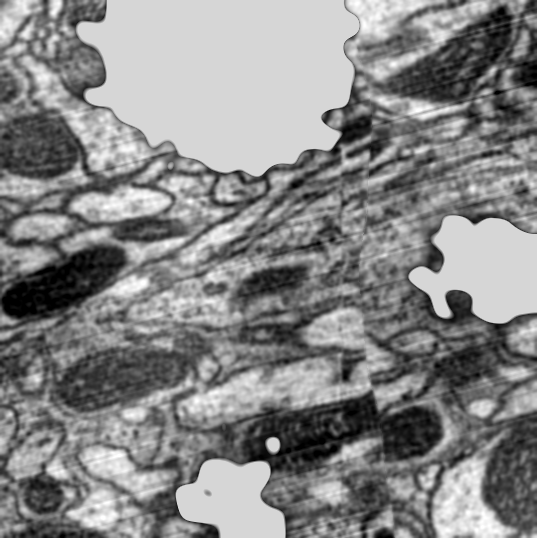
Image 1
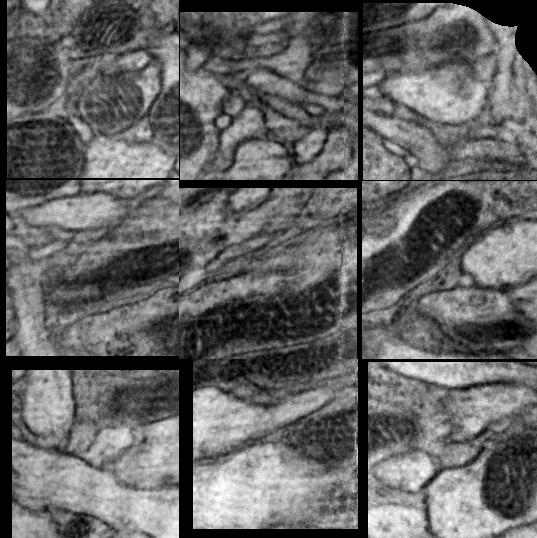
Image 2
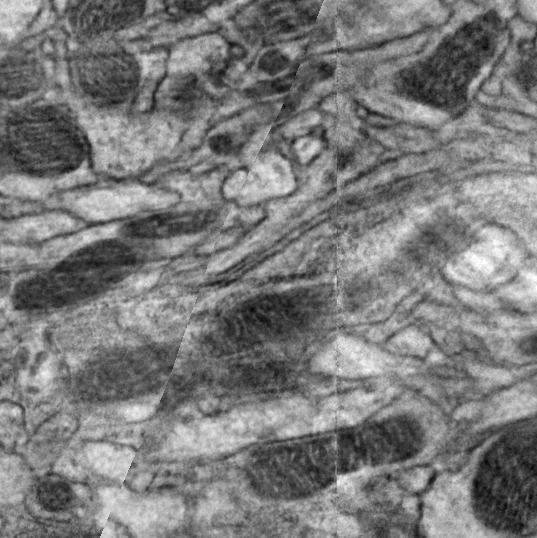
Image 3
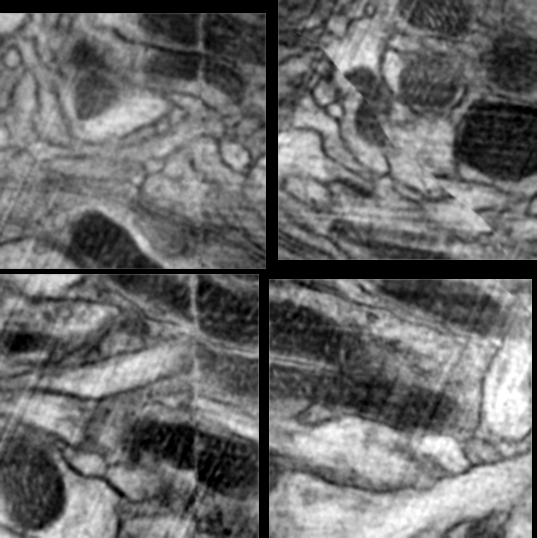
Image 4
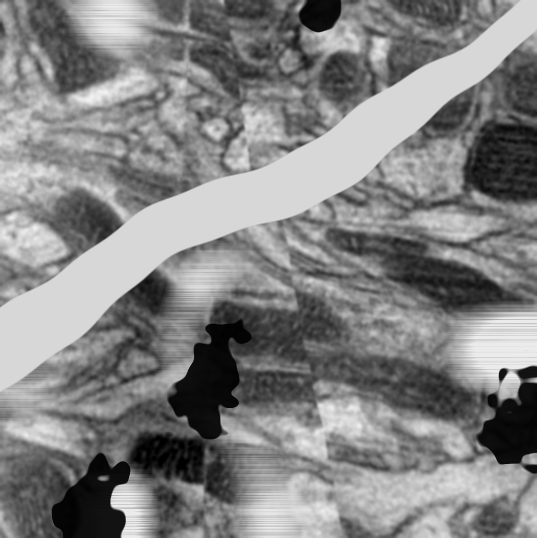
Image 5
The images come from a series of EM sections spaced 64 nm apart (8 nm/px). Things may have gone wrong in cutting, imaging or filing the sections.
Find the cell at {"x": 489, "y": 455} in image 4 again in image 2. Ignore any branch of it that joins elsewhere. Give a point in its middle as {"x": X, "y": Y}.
{"x": 82, "y": 436}

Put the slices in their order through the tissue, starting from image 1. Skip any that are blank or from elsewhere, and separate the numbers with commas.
1, 3, 5, 4, 2

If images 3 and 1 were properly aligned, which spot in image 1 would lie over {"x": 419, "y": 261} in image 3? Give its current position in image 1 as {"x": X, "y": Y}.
{"x": 427, "y": 259}

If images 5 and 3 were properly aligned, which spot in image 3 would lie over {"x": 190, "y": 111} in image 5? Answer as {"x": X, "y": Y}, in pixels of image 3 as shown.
{"x": 332, "y": 128}

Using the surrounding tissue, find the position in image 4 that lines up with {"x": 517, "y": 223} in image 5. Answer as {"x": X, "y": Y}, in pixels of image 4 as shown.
{"x": 504, "y": 198}

